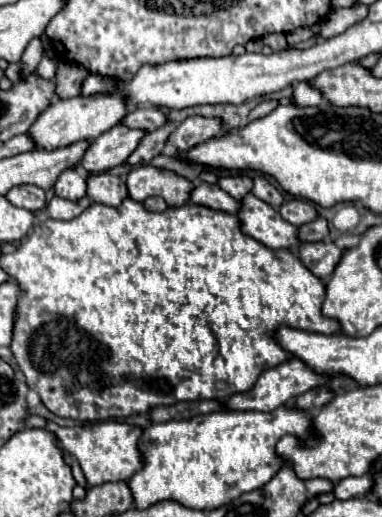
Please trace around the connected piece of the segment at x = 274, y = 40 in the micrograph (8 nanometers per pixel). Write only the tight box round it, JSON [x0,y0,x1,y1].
[263,33,287,51]

